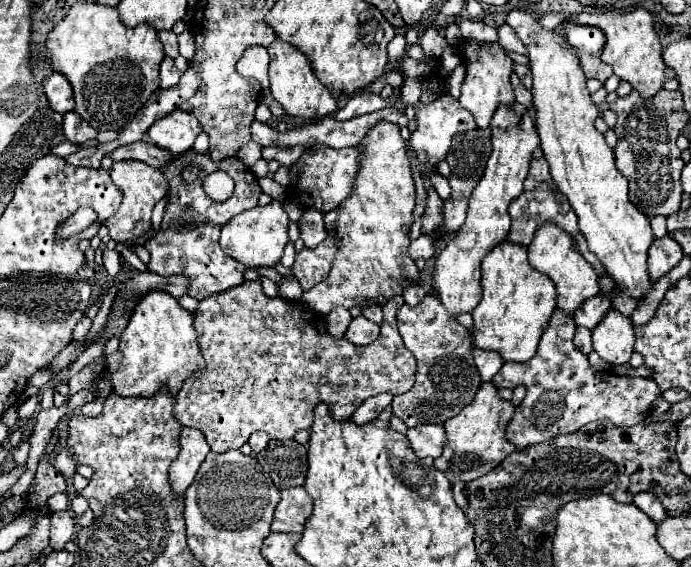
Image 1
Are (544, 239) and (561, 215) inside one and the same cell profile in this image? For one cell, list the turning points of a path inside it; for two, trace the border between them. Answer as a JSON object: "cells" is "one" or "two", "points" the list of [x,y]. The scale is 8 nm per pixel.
{"cells":"two","points":[[527,246],[532,242],[536,229],[544,221],[553,221],[574,238],[580,253],[595,267],[595,272],[599,276]]}

